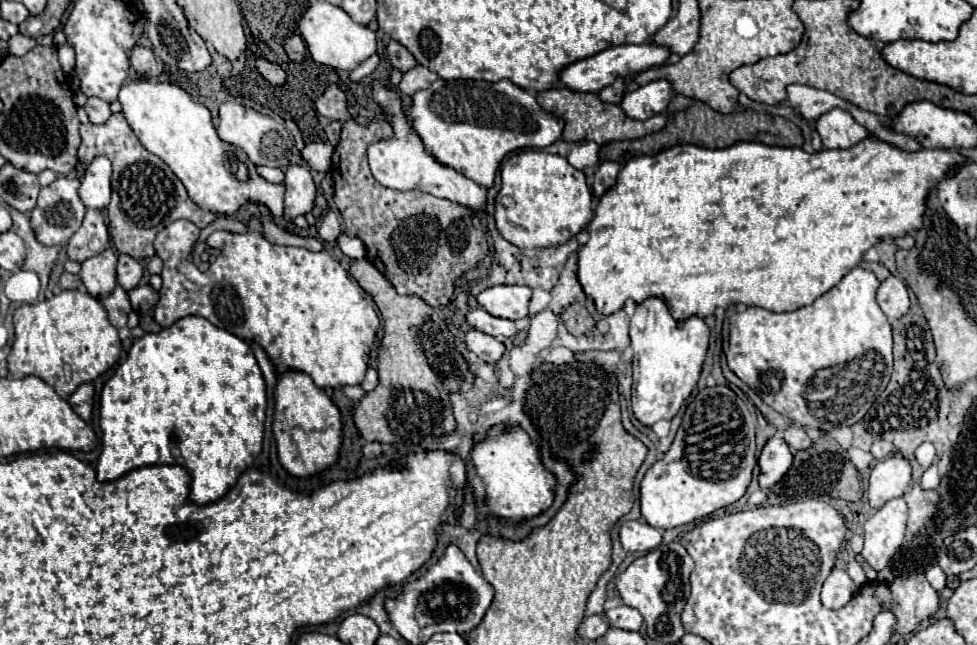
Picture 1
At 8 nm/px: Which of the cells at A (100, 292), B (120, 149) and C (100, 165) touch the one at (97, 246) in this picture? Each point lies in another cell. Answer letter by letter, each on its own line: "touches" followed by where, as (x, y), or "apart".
A: touches (95, 254)
B: touches (107, 229)
C: touches (96, 210)

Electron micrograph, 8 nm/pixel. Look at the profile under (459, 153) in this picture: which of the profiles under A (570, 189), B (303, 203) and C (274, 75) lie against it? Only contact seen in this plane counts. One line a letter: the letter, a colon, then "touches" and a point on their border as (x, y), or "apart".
A: touches (516, 151)
B: apart
C: apart

